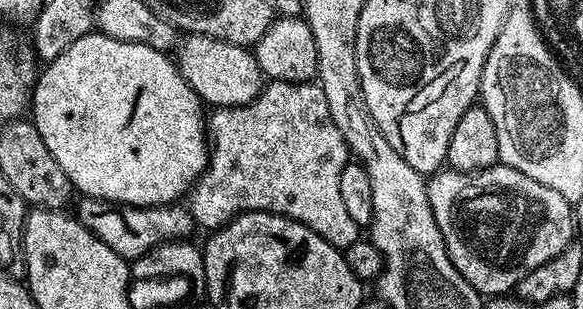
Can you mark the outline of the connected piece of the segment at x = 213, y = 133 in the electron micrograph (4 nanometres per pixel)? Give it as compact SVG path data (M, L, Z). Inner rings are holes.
M276 81L266 82L261 88L259 97L242 107L218 107L208 116L207 135L211 140L211 154L209 156L209 166L200 175L196 183L193 184L188 196L187 206L193 214L193 222L198 228L206 227L206 232L212 233L231 222L236 215L242 215L248 211L269 211L272 215L286 215L288 219L299 221L307 225L323 241L339 248L347 248L359 237L359 228L355 221L351 221L347 209L343 206L343 200L339 193L339 173L343 173L345 166L351 162L351 152L347 144L343 141L343 133L339 133L339 128L335 126L335 121L331 121L331 109L327 109L327 97L323 97L323 89L316 82L312 83L278 83Z

